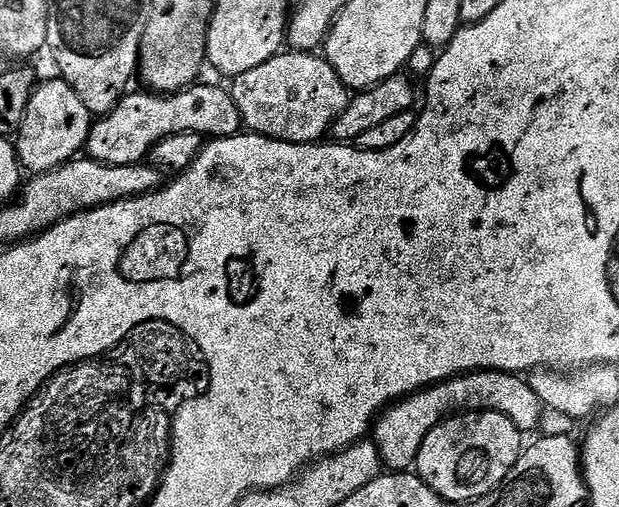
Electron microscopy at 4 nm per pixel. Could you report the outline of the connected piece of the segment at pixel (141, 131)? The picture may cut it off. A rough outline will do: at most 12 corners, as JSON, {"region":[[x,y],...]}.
{"region":[[228,87],[130,91],[92,121],[88,159],[131,166],[171,134],[236,136]]}

